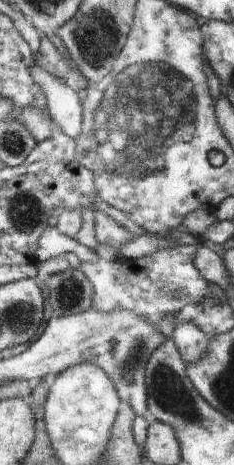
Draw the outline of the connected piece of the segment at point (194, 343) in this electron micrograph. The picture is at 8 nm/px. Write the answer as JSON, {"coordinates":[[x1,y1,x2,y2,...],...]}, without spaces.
{"coordinates":[[193,323,175,325,171,339,176,343,183,361,189,366,202,358,210,342,208,335]]}

